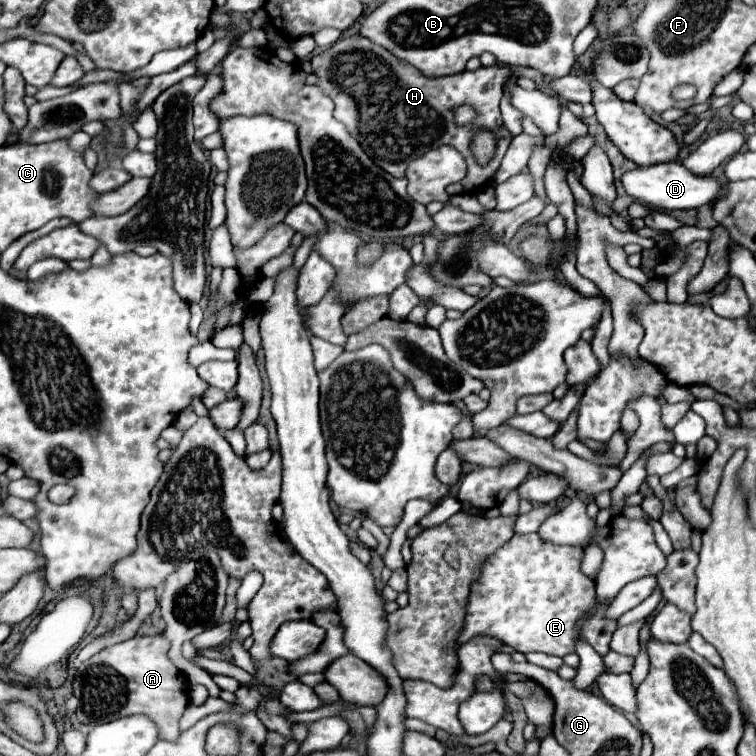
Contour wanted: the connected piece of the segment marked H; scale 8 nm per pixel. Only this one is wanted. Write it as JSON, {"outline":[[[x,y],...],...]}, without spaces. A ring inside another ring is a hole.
{"outline":[[[354,34],[348,38],[338,40],[334,46],[330,46],[328,50],[316,54],[312,58],[312,66],[316,76],[320,78],[318,86],[332,96],[336,110],[334,110],[334,118],[340,120],[348,132],[352,136],[356,136],[356,140],[362,144],[364,152],[380,166],[384,168],[388,174],[396,176],[396,178],[404,178],[406,166],[410,160],[414,160],[416,156],[428,152],[428,148],[432,146],[440,146],[440,144],[450,144],[454,146],[468,162],[468,174],[460,184],[452,184],[450,186],[450,194],[462,194],[462,192],[476,192],[474,188],[480,188],[484,182],[488,182],[496,170],[500,168],[502,156],[506,152],[506,146],[510,144],[510,134],[508,130],[502,126],[502,118],[500,118],[500,88],[504,86],[506,78],[512,74],[508,66],[482,66],[474,72],[464,70],[452,76],[444,76],[444,78],[426,78],[420,70],[412,68],[410,64],[404,64],[402,60],[398,60],[396,56],[392,56],[386,48],[380,48],[378,44],[372,44],[368,38]],[[460,104],[470,104],[476,112],[478,118],[474,120],[474,128],[488,128],[488,132],[492,132],[496,136],[496,152],[494,158],[488,164],[478,164],[476,158],[472,156],[470,144],[472,144],[472,128],[456,128],[454,124],[454,114],[452,108],[460,106]]]}

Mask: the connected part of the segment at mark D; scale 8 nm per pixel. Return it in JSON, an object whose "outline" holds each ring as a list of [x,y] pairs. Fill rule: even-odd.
{"outline":[[[660,162],[660,164],[638,166],[634,170],[628,170],[622,176],[622,186],[634,202],[640,202],[640,204],[646,204],[652,208],[664,208],[664,210],[700,208],[704,204],[714,202],[722,192],[722,184],[716,178],[694,176],[680,162]]]}

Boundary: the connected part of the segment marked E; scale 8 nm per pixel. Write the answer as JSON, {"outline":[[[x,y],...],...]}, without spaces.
{"outline":[[[514,534],[508,544],[496,550],[494,556],[488,558],[488,562],[482,566],[482,576],[472,584],[472,594],[468,600],[468,612],[466,612],[466,624],[464,630],[458,638],[458,646],[462,646],[466,640],[470,640],[476,634],[486,634],[494,636],[506,646],[516,648],[518,652],[544,652],[544,654],[554,654],[554,656],[566,656],[574,652],[574,642],[576,642],[576,620],[586,614],[590,608],[596,610],[592,612],[590,620],[586,620],[586,626],[582,628],[582,636],[586,642],[594,646],[594,650],[604,656],[610,650],[610,638],[616,630],[616,620],[606,620],[604,610],[608,608],[606,604],[596,602],[596,592],[594,592],[594,582],[580,570],[584,550],[580,546],[556,546],[542,542],[538,534],[524,534],[518,536]]]}

